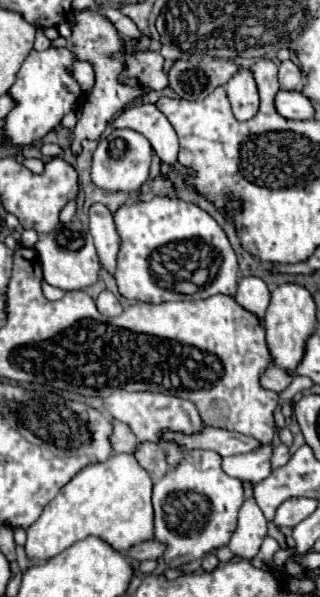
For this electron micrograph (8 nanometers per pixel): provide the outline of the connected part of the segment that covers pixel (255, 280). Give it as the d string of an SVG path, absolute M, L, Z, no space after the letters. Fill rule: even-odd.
M243 277L239 283L239 289L235 293L235 301L243 309L255 313L257 317L265 315L269 299L271 299L271 293L269 293L265 281L259 277Z

